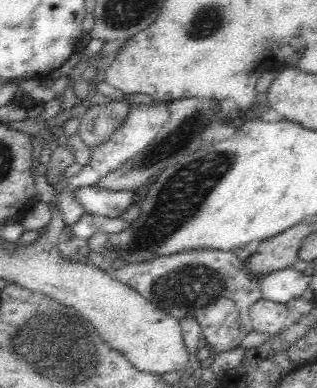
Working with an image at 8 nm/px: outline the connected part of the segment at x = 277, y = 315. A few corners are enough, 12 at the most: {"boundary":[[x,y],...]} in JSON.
{"boundary":[[251,305],[253,329],[278,334],[293,320],[290,306]]}

